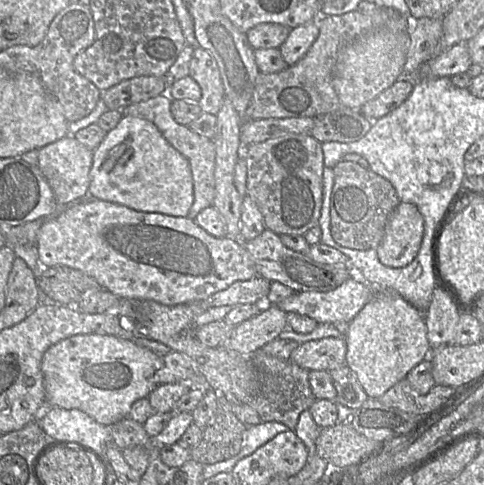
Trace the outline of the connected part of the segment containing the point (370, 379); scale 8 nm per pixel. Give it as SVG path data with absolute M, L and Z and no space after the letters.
M381 290L349 323L345 336L346 364L356 374L368 397L378 399L424 359L430 344L424 314L394 290Z

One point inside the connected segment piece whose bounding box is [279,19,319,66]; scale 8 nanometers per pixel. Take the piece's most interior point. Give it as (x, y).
(300, 39)

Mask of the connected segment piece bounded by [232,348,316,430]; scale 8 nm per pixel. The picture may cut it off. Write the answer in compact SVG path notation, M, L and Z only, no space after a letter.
M262 348L251 354L249 358L257 371L259 393L251 403L234 401L232 412L246 426L276 421L294 430L301 412L308 410L316 400L308 379L311 370L301 368L289 360L280 360L268 355Z

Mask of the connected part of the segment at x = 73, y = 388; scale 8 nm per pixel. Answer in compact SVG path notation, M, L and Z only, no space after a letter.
M77 334L49 347L41 360L45 409L79 409L98 423L112 426L129 416L132 404L157 386L155 372L161 358L133 341L107 334Z

